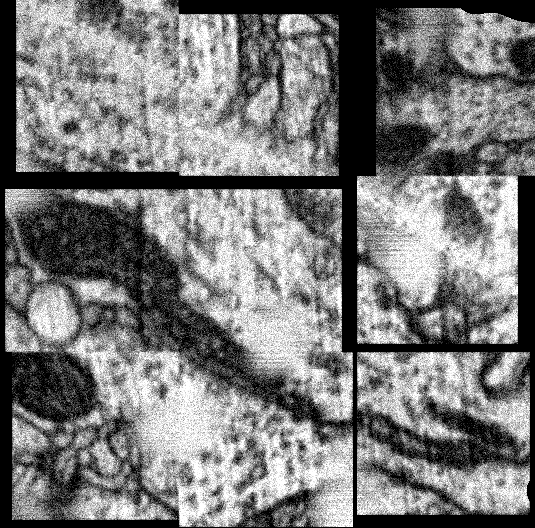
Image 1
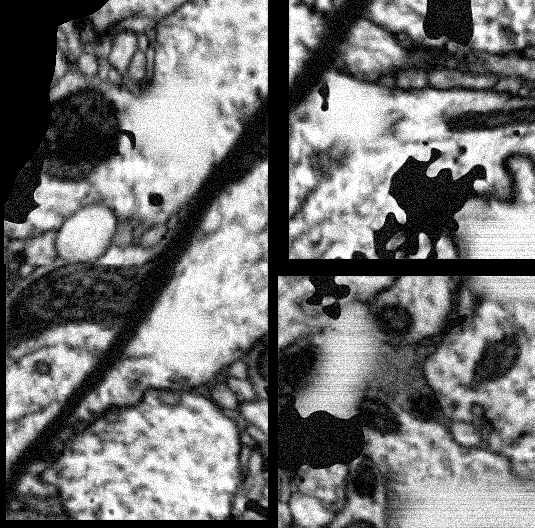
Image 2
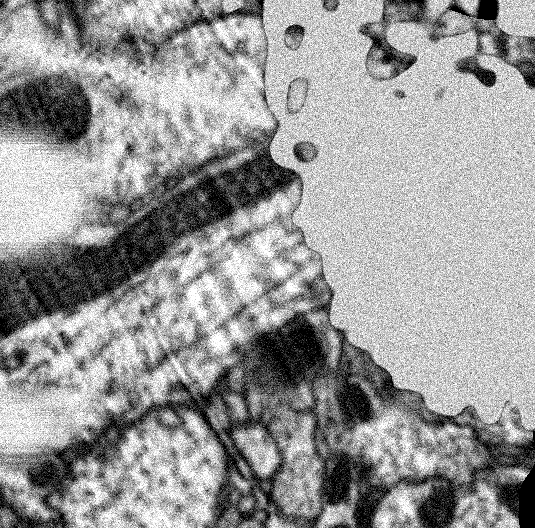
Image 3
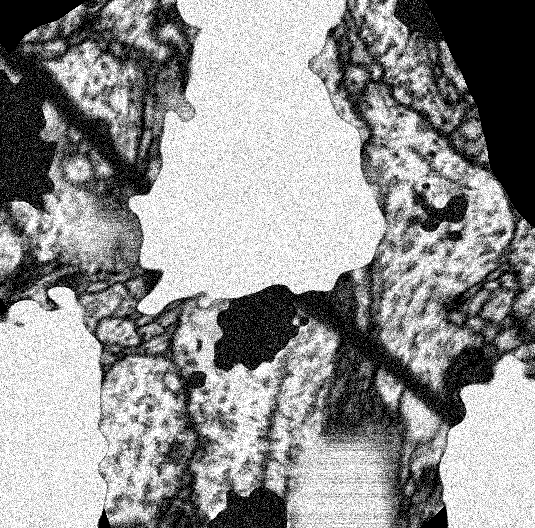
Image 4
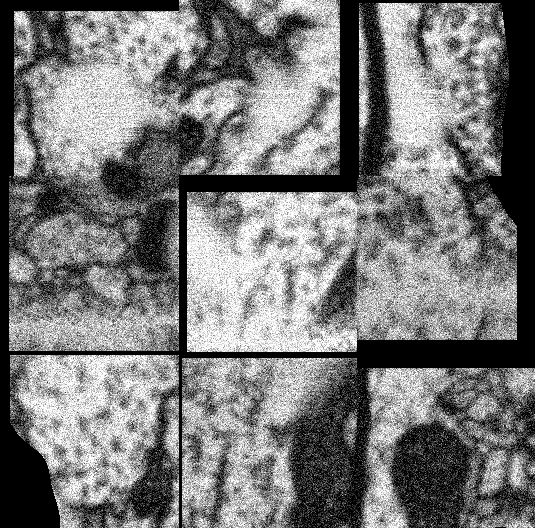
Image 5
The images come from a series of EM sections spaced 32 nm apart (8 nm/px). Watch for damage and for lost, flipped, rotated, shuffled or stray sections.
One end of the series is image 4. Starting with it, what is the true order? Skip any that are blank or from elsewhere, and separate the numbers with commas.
4, 3, 2, 1, 5

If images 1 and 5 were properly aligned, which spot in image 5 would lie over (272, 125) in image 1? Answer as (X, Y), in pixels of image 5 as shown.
(119, 266)

